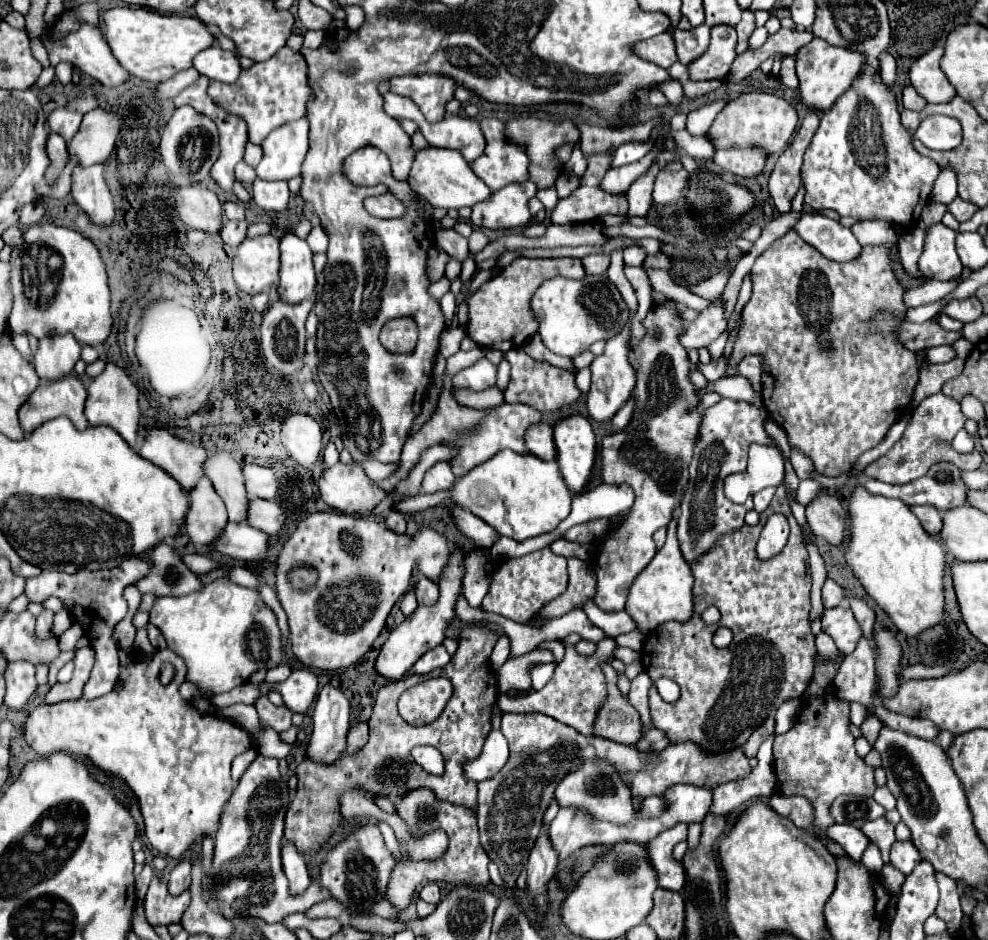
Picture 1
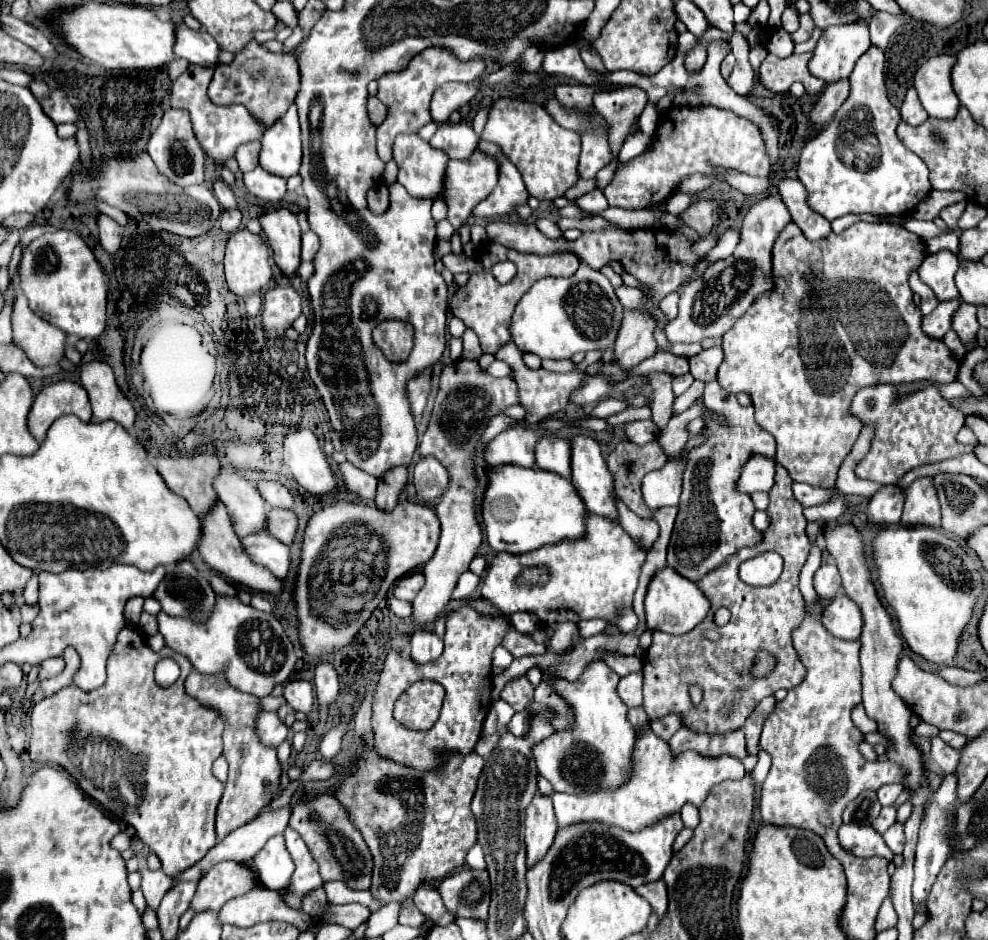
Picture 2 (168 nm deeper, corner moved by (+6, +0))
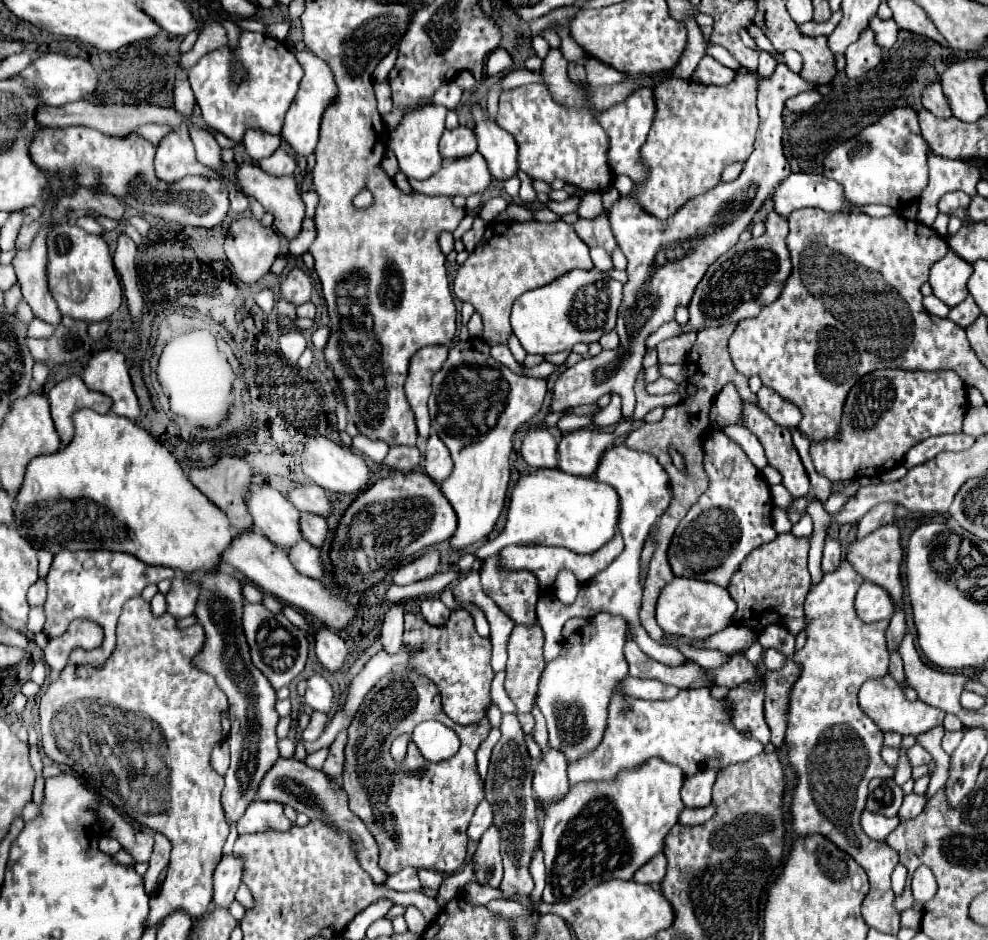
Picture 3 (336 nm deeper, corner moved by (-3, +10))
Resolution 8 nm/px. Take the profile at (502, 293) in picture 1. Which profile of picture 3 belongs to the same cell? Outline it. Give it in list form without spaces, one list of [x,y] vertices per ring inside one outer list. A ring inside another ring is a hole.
[[[491,222],[487,224],[485,236],[477,244],[475,252],[469,254],[465,264],[459,268],[453,290],[463,302],[471,302],[475,312],[483,318],[483,338],[487,344],[507,342],[511,334],[509,314],[513,302],[533,288],[553,282],[563,272],[573,268],[591,270],[593,262],[589,256],[589,246],[575,234],[575,230],[557,222]]]

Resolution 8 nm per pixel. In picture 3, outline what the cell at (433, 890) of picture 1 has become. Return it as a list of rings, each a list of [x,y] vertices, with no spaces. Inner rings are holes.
[[[419,870],[419,880],[427,888],[439,888],[443,882],[443,876],[435,870]]]

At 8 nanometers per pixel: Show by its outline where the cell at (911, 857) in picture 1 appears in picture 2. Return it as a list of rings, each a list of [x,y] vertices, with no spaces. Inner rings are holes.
[[[892,824],[886,832],[884,832],[884,842],[886,846],[894,852],[894,854],[902,854],[904,850],[904,826],[902,824]]]

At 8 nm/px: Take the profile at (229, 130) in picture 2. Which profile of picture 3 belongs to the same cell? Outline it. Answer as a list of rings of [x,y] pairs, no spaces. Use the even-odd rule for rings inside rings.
[[[243,32],[235,48],[227,44],[211,50],[189,70],[189,84],[203,112],[203,120],[207,126],[219,130],[235,142],[241,142],[245,130],[249,128],[261,128],[269,134],[279,134],[285,112],[297,94],[301,78],[303,68],[299,66],[295,54],[291,54],[283,42],[259,32]],[[233,62],[239,62],[245,72],[249,72],[241,82],[233,82],[231,78]]]

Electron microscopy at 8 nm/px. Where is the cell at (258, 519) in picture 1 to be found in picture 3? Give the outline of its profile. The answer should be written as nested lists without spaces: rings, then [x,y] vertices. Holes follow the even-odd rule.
[[[303,514],[301,516],[301,532],[303,532],[303,538],[307,542],[311,542],[313,546],[323,546],[323,542],[327,540],[329,528],[327,528],[325,518],[313,516],[313,514]]]

